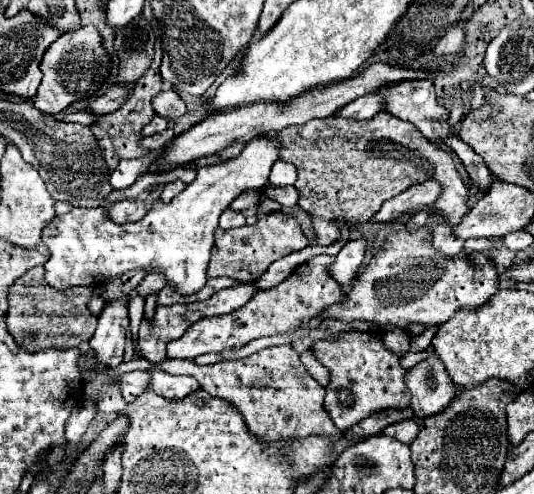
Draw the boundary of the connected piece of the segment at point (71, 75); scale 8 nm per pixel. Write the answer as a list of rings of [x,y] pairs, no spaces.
[[[89,25],[77,31],[67,31],[57,41],[53,41],[43,55],[41,71],[43,71],[43,79],[37,95],[33,97],[33,105],[41,113],[57,115],[59,111],[65,111],[75,101],[91,97],[99,91],[99,87],[111,75],[111,57],[103,47],[103,39],[99,31]]]

